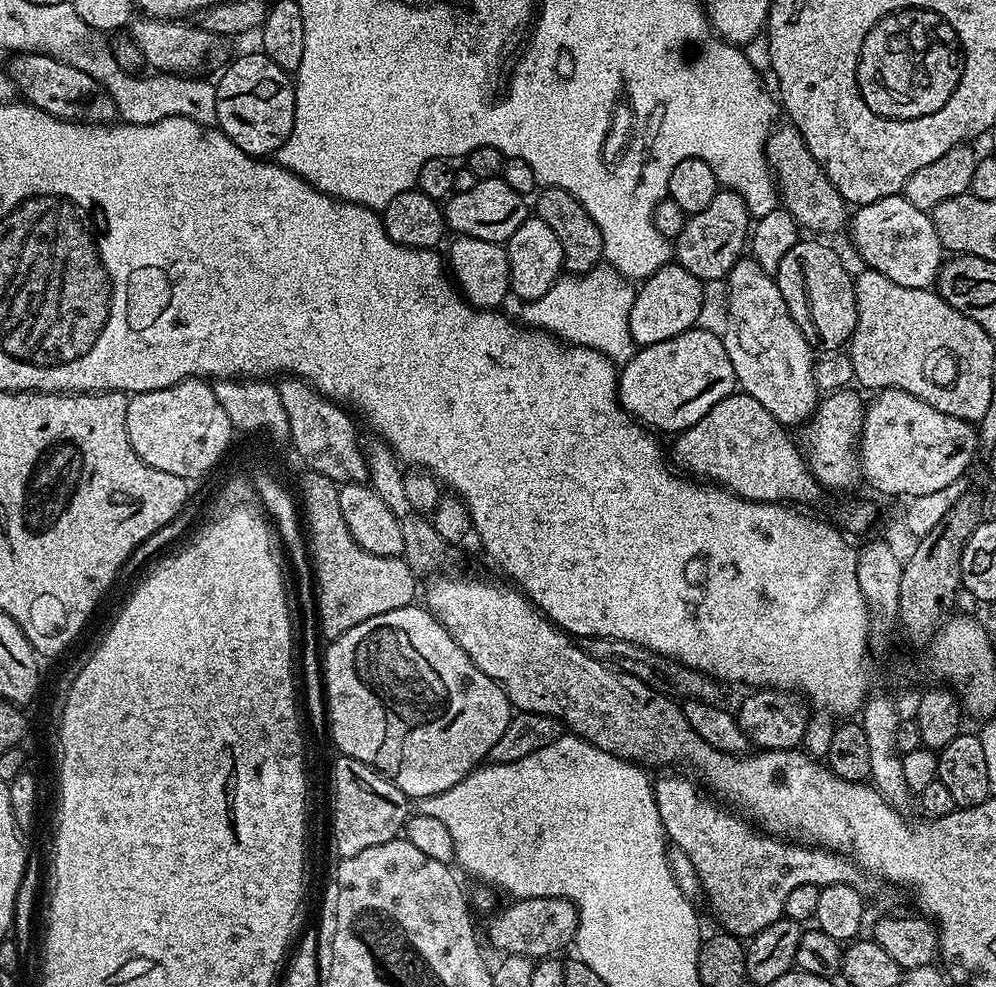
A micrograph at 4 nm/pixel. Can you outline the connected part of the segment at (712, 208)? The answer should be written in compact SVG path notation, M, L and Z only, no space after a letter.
M719 189L710 206L701 212L693 213L672 242L675 263L702 281L721 281L745 253L751 225L752 217L745 200L737 192Z

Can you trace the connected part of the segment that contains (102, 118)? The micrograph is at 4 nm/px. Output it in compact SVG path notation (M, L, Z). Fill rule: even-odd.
M23 52L13 55L6 71L14 82L17 93L29 104L42 109L44 113L58 117L61 120L74 120L83 123L111 123L116 117L116 107L113 100L109 98L108 92L96 80L90 78L85 71L70 66L61 60L54 59L42 52Z

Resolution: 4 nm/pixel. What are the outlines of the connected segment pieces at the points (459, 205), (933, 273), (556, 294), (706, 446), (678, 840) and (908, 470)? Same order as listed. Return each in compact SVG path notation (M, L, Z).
M503 178L495 180L477 180L470 190L453 192L447 197L443 205L444 222L457 237L469 236L482 239L485 242L503 245L507 242L514 230L522 226L524 220L529 219L530 204L525 197L518 195L510 186L506 186Z
M904 195L878 198L878 202L867 201L851 213L850 232L852 228L852 244L856 252L865 260L867 267L878 274L886 274L890 282L898 282L898 286L931 289L936 277L940 275L940 266L946 259L942 242L938 238L938 230L934 230L934 222L929 213L918 210L918 206L906 199Z
M597 266L588 272L561 275L542 298L521 307L519 319L529 328L552 333L563 343L598 350L613 364L622 366L638 350L634 338L630 338L630 306L634 306L635 297L636 288L615 268Z
M737 391L722 398L714 410L675 437L676 456L690 471L697 472L692 474L727 488L744 500L767 504L797 500L792 502L800 506L816 504L822 495L820 483L812 476L803 451L795 439L788 437L788 432L762 402L754 402L754 398Z
M664 776L655 781L658 818L662 818L665 837L694 862L703 895L706 900L708 896L719 927L728 935L751 938L781 919L786 894L797 886L861 883L861 869L847 856L771 835L721 806L692 780L684 776Z
M901 388L875 393L876 401L864 409L858 451L863 479L888 496L932 494L961 479L978 453L978 432L969 421L942 414L922 398Z

